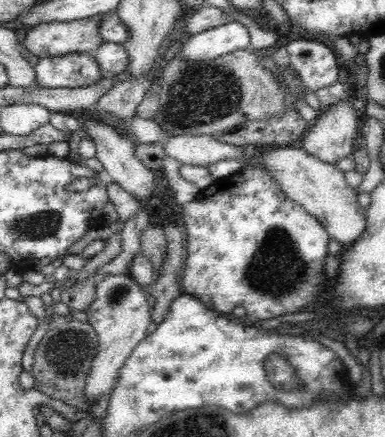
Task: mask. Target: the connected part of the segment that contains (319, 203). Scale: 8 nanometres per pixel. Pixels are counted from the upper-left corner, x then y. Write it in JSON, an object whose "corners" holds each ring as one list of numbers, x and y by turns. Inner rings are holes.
{"corners":[[299,145,283,147,251,147,249,160,245,166,265,169,283,189,287,197,299,203,307,213,315,216,319,223,325,227,331,239,343,244,346,248,353,246,363,230,365,230,366,208,357,201,357,190,349,186,345,180,344,172,336,164,329,164,309,155],[255,157,255,162,250,159]]}

